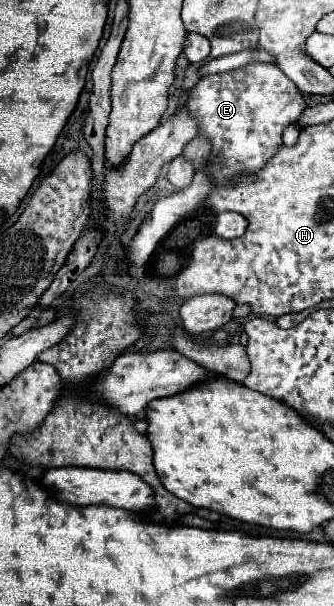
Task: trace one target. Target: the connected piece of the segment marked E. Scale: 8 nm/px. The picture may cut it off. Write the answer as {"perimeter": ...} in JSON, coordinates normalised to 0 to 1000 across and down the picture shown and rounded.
{"perimeter":[[[769,101],[722,114],[602,127],[554,167],[596,210],[596,226],[632,236],[620,276],[644,305],[680,305],[722,289],[775,285],[847,239],[847,216],[889,203],[919,170],[901,150],[823,104]]]}

